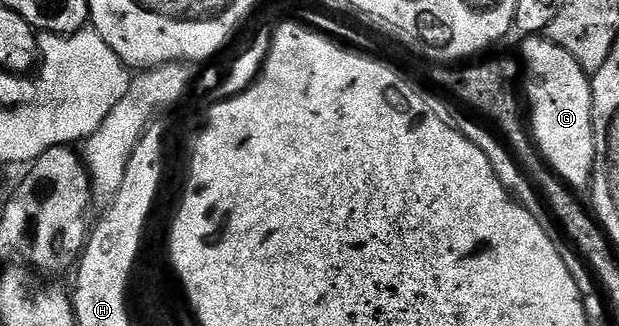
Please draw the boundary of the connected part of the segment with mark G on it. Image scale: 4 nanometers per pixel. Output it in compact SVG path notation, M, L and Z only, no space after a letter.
M535 34L527 44L525 100L529 105L529 131L539 155L547 161L551 171L572 189L586 189L595 171L591 76L579 65L577 58L573 58L568 48L554 39L543 39L547 38Z

